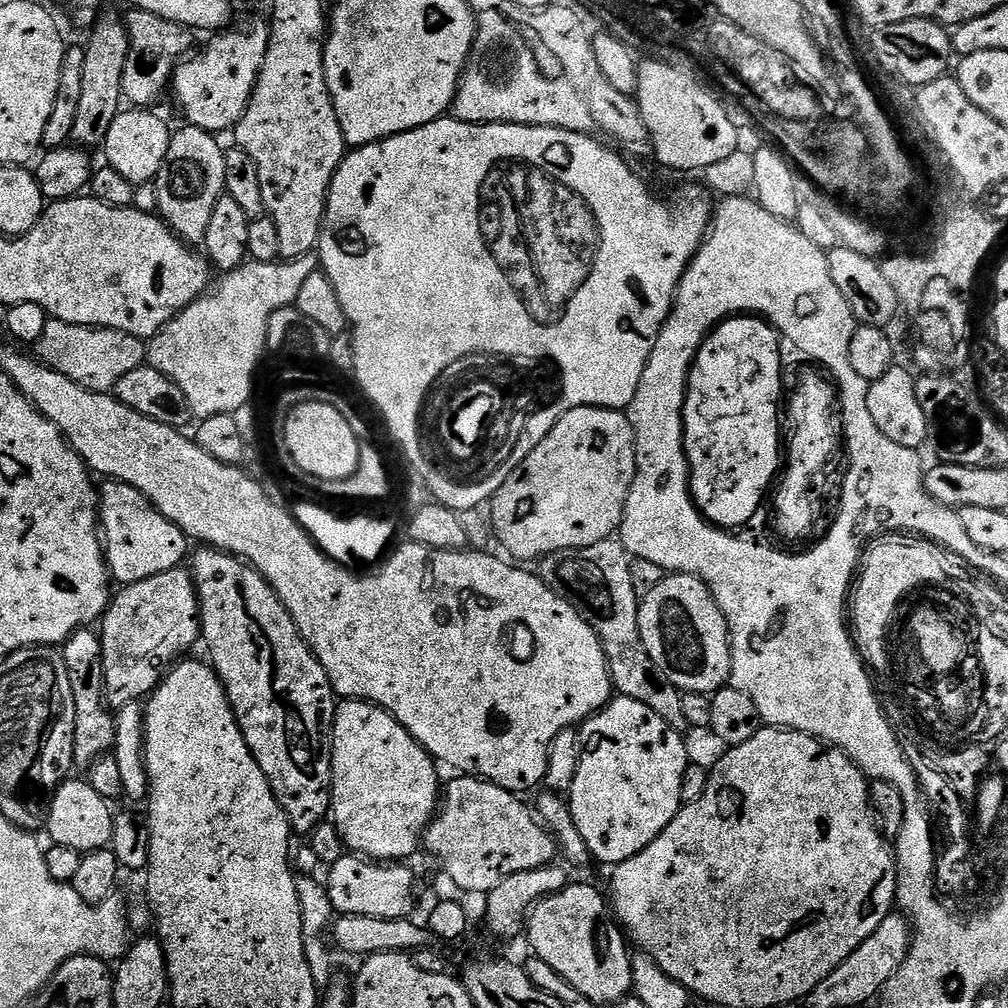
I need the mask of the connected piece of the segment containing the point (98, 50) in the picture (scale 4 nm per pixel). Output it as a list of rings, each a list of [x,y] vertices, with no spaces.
[[[108,8],[97,15],[91,29],[92,41],[84,48],[82,62],[82,98],[78,102],[78,114],[74,117],[72,140],[85,149],[99,149],[110,130],[110,122],[122,110],[124,91],[122,74],[128,57],[128,25],[123,15]]]

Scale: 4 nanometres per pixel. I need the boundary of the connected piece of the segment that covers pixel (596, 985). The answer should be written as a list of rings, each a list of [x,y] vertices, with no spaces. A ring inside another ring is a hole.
[[[569,883],[551,896],[543,896],[537,904],[533,904],[526,921],[526,937],[533,948],[535,959],[546,962],[550,970],[557,972],[578,994],[582,994],[597,1006],[616,1005],[632,992],[632,956],[629,941],[622,931],[621,925],[614,919],[609,901],[592,884]]]

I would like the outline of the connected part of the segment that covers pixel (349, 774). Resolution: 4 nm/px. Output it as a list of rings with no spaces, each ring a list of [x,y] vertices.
[[[344,700],[336,709],[336,720],[332,724],[332,806],[330,820],[336,825],[345,849],[370,861],[377,862],[404,862],[408,860],[407,856],[415,854],[416,848],[418,852],[424,832],[432,823],[432,818],[436,815],[438,805],[442,800],[442,780],[440,784],[440,776],[436,773],[436,768],[438,769],[437,761],[432,759],[429,752],[386,709],[366,700]]]

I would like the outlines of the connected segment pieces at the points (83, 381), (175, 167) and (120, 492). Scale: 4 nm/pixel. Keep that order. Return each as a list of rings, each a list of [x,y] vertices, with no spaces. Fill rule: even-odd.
[[[49,319],[46,330],[42,330],[42,338],[38,338],[34,346],[34,356],[46,367],[78,382],[78,386],[91,392],[111,393],[117,382],[130,374],[130,370],[145,367],[146,344],[136,336],[113,328],[87,328]]]
[[[183,126],[172,132],[172,141],[166,150],[162,170],[154,181],[158,190],[158,212],[165,224],[189,245],[203,241],[206,226],[210,226],[210,214],[220,196],[225,195],[225,149],[215,135],[200,128]]]
[[[119,482],[105,484],[108,485],[105,488],[101,487],[98,492],[98,528],[102,533],[102,551],[111,579],[120,580],[121,585],[133,584],[142,582],[154,574],[162,574],[166,570],[181,567],[190,552],[190,544],[183,530],[166,519],[161,512],[156,511],[138,489]]]

